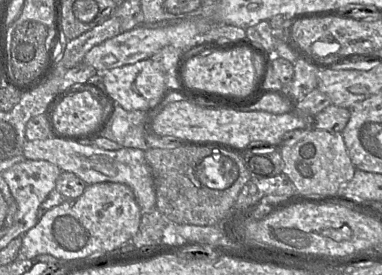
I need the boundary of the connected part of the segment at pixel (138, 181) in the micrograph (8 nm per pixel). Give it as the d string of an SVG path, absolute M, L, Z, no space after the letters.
M51 136L43 140L27 140L22 155L26 159L46 160L55 164L61 171L76 174L87 185L100 182L117 182L128 185L142 213L155 209L156 191L153 174L145 159L145 152L139 148L122 147L119 150L105 150L91 143L78 143Z

